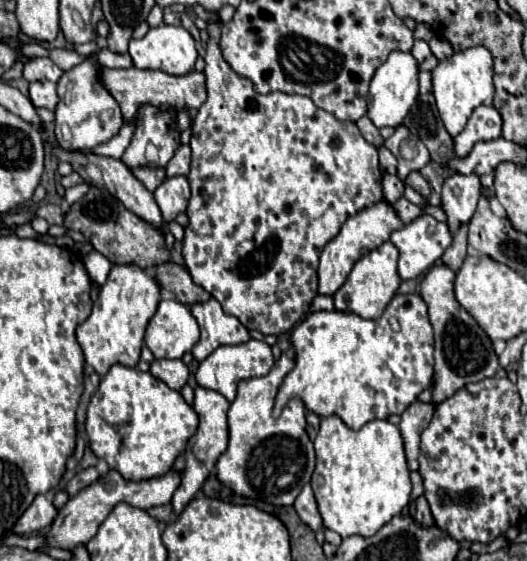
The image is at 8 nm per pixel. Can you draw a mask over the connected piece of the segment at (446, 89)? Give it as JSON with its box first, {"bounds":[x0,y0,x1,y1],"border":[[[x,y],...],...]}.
{"bounds":[433,46,493,136],"border":[[[473,46],[463,52],[453,54],[451,58],[441,60],[435,70],[433,70],[433,96],[437,100],[439,116],[451,136],[457,136],[465,124],[467,118],[471,116],[473,108],[485,104],[493,104],[493,58],[487,48],[483,46]]]}

